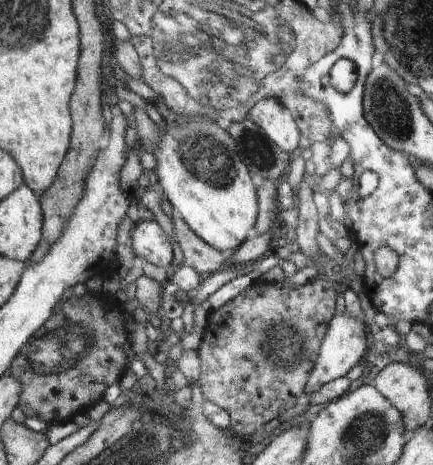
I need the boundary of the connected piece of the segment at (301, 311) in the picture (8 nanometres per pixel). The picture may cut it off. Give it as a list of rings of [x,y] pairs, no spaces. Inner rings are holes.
[[[320,278],[314,280],[314,282],[308,282],[308,284],[304,284],[304,286],[294,286],[293,284],[288,285],[284,282],[276,284],[270,283],[271,282],[268,281],[258,280],[256,283],[246,288],[246,290],[240,292],[235,298],[226,302],[222,307],[208,312],[207,325],[201,334],[202,341],[198,348],[200,376],[198,376],[196,383],[200,387],[206,401],[210,401],[211,403],[216,404],[216,406],[222,408],[222,410],[228,412],[231,422],[230,431],[233,435],[236,434],[236,436],[242,436],[242,438],[254,434],[254,432],[256,432],[258,428],[262,428],[264,424],[268,424],[270,420],[278,418],[282,412],[290,410],[290,408],[296,404],[296,398],[304,395],[304,386],[306,386],[309,374],[316,362],[322,339],[326,336],[329,324],[335,315],[335,300],[340,291],[334,283],[326,278]]]

